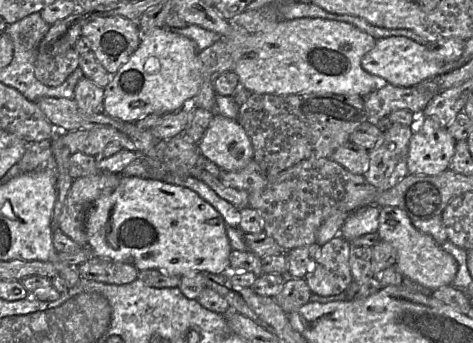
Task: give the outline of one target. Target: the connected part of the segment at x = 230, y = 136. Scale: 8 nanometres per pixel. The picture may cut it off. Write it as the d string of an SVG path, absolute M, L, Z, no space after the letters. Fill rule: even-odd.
M214 115L197 145L205 158L226 172L244 169L254 156L252 142L244 128L223 115Z

